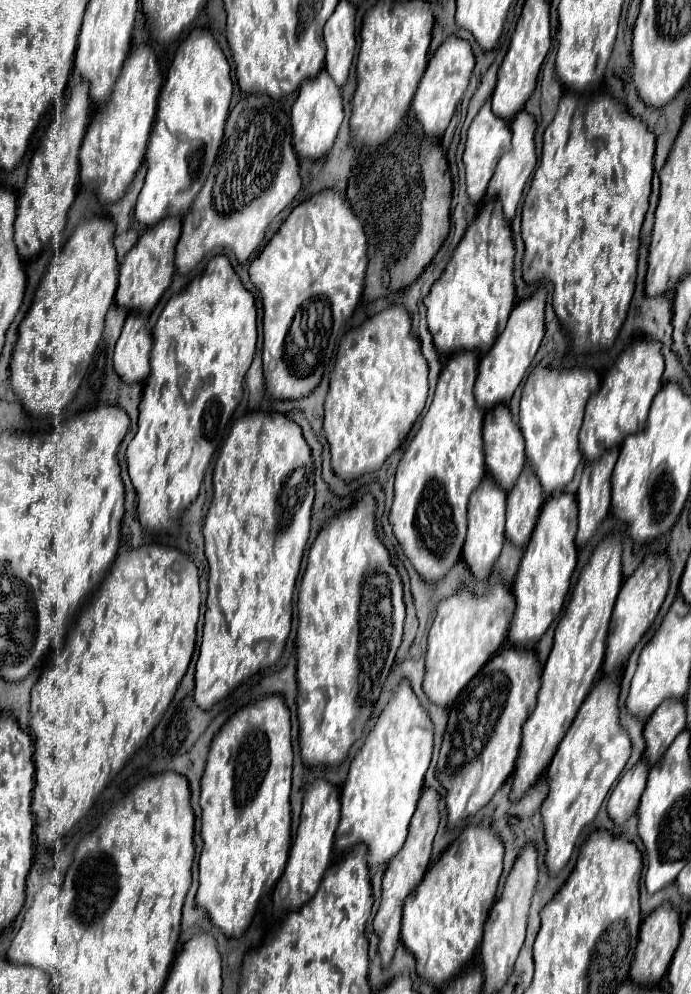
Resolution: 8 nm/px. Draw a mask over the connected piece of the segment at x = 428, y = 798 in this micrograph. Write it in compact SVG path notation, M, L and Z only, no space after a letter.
M426 787L422 791L420 801L418 801L416 813L414 813L414 817L410 821L408 839L406 839L404 847L396 853L396 857L388 863L386 873L384 873L384 879L382 879L382 901L380 901L378 913L374 917L374 931L380 937L378 951L380 951L380 957L382 957L382 965L384 967L390 963L390 959L392 959L392 955L396 951L398 939L400 939L400 921L402 921L402 905L404 905L404 899L418 885L418 881L422 881L422 877L424 877L424 873L428 869L428 863L430 863L432 839L436 835L438 821L440 821L438 803L440 803L440 795L434 789Z

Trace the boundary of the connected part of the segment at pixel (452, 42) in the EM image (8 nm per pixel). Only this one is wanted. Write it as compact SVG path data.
M450 35L438 49L436 53L432 55L432 59L428 61L428 67L426 67L426 73L418 85L418 91L414 95L414 101L412 101L412 109L418 117L418 121L422 123L424 131L432 137L442 137L442 133L446 131L450 119L452 119L452 113L462 97L462 93L466 91L468 87L468 81L470 81L470 75L472 75L472 69L474 69L474 55L472 55L472 49L470 49L470 43L460 39L460 37L454 37Z

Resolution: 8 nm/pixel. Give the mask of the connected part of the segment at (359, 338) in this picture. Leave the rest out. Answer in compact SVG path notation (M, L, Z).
M390 305L382 313L372 315L354 333L346 333L336 353L336 363L330 373L330 391L324 403L324 435L330 445L334 473L344 481L352 481L364 473L376 471L412 429L416 417L424 409L426 395L428 365L420 341L412 335L410 313L402 305Z

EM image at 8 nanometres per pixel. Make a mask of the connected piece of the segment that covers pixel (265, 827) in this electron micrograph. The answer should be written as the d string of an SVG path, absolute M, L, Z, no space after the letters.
M266 695L260 697L256 701L252 701L246 709L240 709L238 713L234 713L224 725L222 729L214 735L212 745L210 745L210 753L208 753L208 761L206 761L206 769L202 775L202 795L200 795L200 807L202 807L202 839L204 839L204 849L200 855L200 863L198 863L198 893L196 893L196 903L198 907L202 907L212 923L226 935L226 937L240 937L250 921L252 915L256 911L258 899L264 891L264 885L270 881L276 883L282 875L282 869L286 865L286 857L288 857L288 849L290 849L290 775L292 775L292 743L290 743L290 711L284 703L284 699L280 695Z

